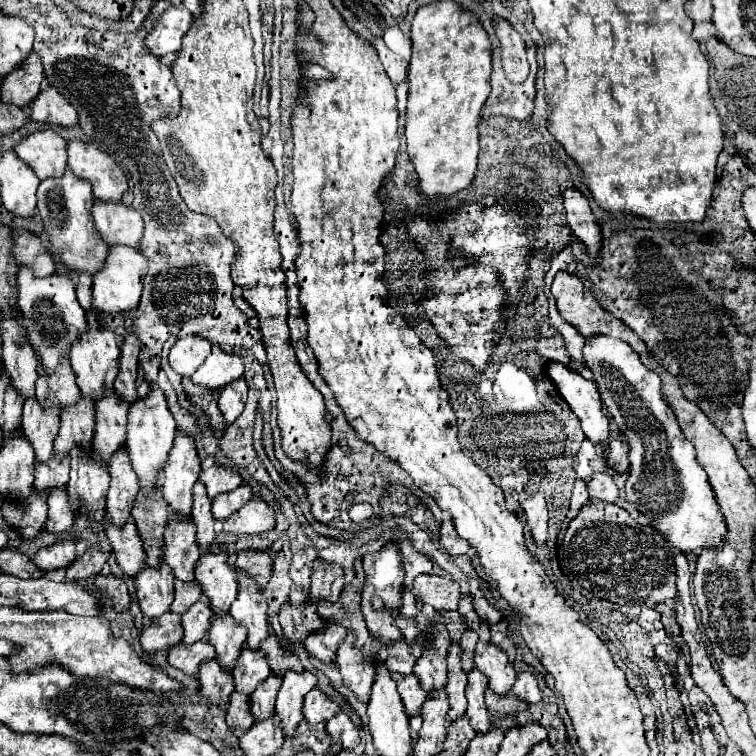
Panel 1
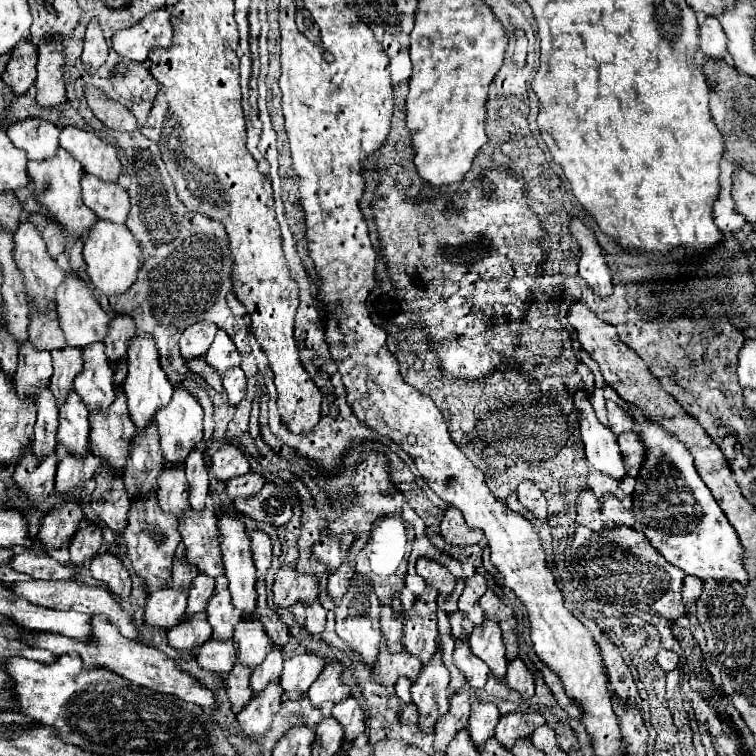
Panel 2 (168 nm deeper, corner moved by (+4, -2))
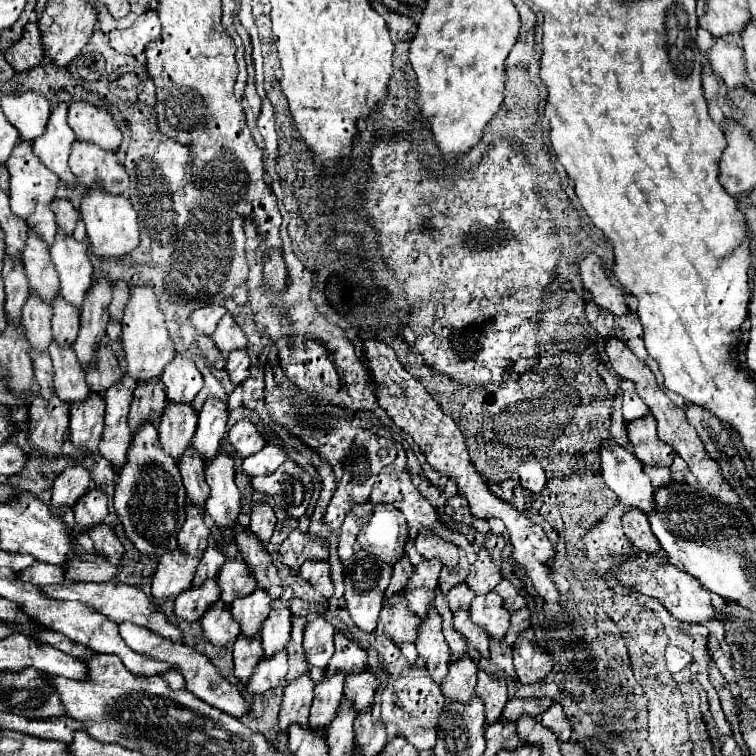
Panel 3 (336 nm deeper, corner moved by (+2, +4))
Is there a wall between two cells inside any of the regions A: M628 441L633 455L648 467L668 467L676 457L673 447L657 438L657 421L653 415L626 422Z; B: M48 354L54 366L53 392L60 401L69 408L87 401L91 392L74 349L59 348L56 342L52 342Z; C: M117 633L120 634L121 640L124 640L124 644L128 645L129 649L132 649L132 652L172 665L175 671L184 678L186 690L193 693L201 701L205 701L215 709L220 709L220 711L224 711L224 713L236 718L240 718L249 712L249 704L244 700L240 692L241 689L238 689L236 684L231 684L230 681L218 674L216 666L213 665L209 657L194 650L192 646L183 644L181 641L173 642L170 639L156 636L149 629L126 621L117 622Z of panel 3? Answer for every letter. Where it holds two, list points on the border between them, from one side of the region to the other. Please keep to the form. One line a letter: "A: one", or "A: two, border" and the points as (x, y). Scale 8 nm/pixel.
A: one
B: one
C: one

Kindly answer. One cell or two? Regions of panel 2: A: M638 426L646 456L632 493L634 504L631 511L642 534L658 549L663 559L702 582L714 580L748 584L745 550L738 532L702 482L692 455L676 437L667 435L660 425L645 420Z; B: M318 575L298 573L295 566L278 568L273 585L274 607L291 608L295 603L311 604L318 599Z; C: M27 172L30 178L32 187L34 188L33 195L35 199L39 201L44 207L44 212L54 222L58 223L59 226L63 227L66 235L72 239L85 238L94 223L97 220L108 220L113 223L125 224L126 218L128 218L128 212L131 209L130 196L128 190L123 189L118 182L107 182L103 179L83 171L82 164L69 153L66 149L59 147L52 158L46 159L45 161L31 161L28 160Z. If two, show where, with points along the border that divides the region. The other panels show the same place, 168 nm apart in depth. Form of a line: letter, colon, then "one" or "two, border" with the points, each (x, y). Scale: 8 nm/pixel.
A: one
B: one
C: two, border (83, 171), (79, 183), (82, 201), (97, 219)

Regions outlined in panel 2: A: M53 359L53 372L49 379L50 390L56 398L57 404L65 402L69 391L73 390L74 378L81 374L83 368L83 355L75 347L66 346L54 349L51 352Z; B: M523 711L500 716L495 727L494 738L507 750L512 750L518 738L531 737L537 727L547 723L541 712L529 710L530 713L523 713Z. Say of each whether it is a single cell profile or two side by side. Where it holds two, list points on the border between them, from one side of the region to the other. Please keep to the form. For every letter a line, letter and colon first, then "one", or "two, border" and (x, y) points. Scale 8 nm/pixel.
A: one
B: one

